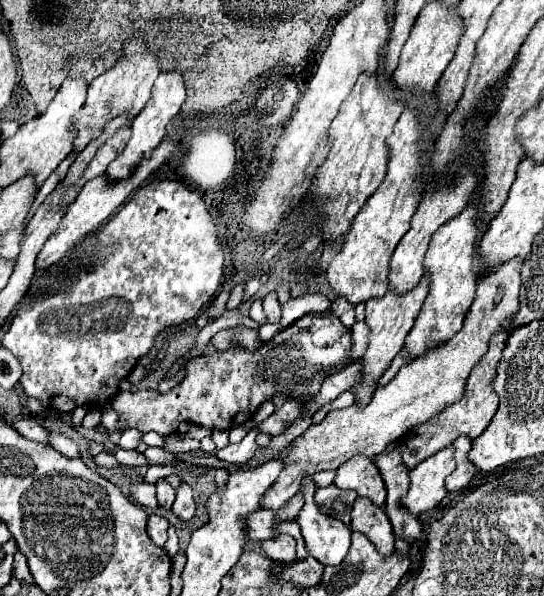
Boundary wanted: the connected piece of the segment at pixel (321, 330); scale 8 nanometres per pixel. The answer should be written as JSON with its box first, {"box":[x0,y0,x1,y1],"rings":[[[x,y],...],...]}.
{"box":[113,313,351,437],"rings":[[[307,313],[253,353],[247,349],[217,353],[207,345],[203,357],[185,363],[187,377],[169,393],[159,393],[155,389],[137,393],[121,391],[117,399],[113,399],[113,409],[119,413],[117,431],[121,433],[137,427],[143,433],[157,431],[165,437],[173,435],[181,421],[203,425],[211,431],[227,431],[251,419],[259,405],[277,393],[283,393],[287,399],[313,399],[329,375],[347,367],[349,353],[351,329],[343,327],[331,313]]]}

